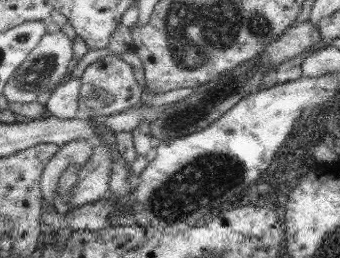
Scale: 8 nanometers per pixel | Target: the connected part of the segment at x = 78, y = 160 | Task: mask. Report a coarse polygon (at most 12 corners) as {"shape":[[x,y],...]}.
{"shape":[[86,138],[60,147],[42,175],[42,194],[53,206],[61,174],[89,162],[93,146]]}

